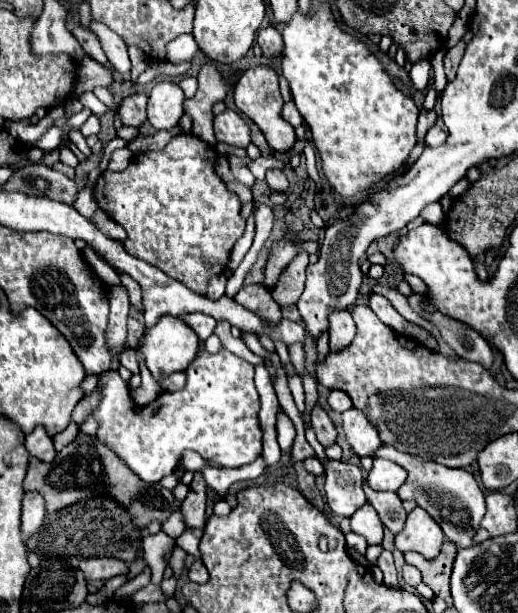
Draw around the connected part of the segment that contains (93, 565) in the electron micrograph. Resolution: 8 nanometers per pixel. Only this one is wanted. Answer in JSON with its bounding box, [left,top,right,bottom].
[80,558,128,580]

